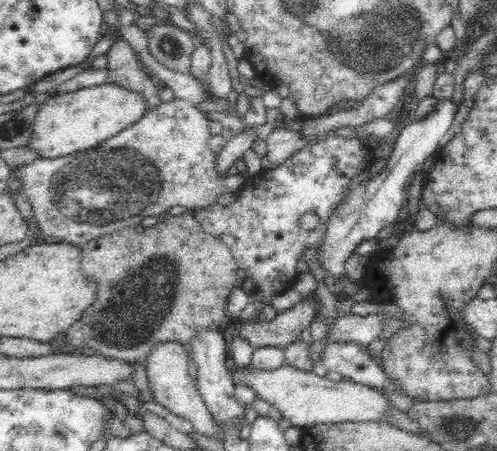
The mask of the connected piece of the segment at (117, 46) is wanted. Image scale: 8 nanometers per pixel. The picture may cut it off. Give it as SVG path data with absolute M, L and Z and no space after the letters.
M122 36L116 38L107 52L107 57L110 83L122 85L142 94L148 103L148 111L162 103L159 96L159 83L142 67L130 42Z

